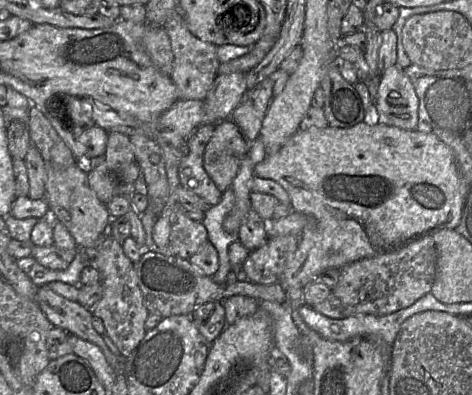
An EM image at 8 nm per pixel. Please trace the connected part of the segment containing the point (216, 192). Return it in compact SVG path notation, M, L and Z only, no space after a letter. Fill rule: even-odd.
M215 124L198 126L186 139L178 164L180 185L204 199L210 206L220 202L222 192L203 168L203 155Z

